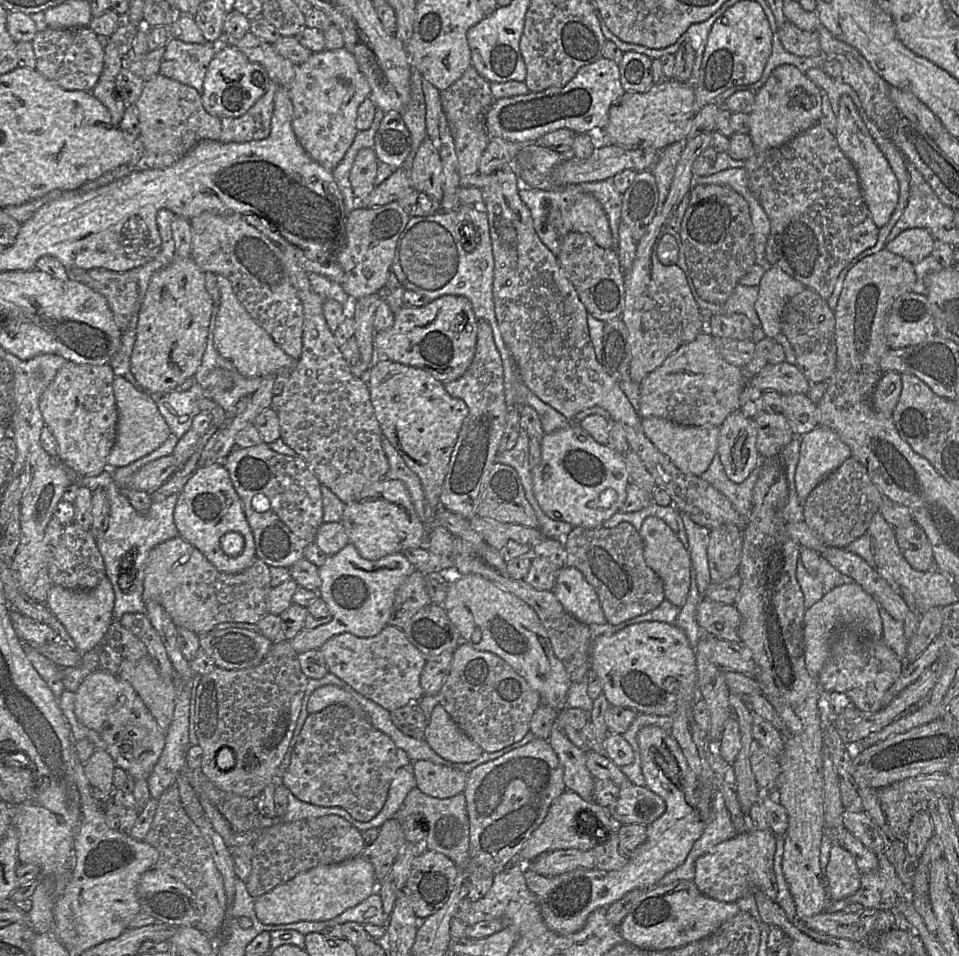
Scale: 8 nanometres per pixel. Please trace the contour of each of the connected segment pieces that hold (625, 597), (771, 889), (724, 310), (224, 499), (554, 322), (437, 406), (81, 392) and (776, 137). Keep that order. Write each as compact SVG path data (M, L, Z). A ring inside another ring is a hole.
M622 522L612 528L574 527L564 538L563 545L567 554L566 565L579 570L593 587L607 623L616 625L645 614L658 607L665 599L663 582L646 564L643 556L642 538L630 523Z
M770 829L737 833L696 860L693 882L703 894L723 902L736 902L756 891L762 891L775 901L777 894L773 868L775 850L776 838Z
M738 283L729 298L722 304L714 304L694 299L700 310L708 309L713 314L741 313L746 315L753 326L760 326L761 321L755 310L755 302L759 295L758 286L747 286Z
M223 462L204 465L187 481L178 495L174 521L179 535L199 549L221 572L236 574L256 560L256 548L242 501Z
M505 167L492 174L492 183L485 188L483 209L487 213L494 259L493 302L495 316L502 338L514 359L523 382L541 401L572 420L580 411L599 406L605 409L611 419L619 424L630 446L651 474L657 486L671 497L672 505L682 514L706 530L722 524L733 524L740 530L746 525L731 502L707 481L679 470L669 458L660 452L646 437L642 418L634 409L620 387L620 381L610 376L596 360L587 325L588 312L580 301L574 286L563 272L556 256L543 244L533 228L533 220L527 206L519 196L523 185L513 169Z
M379 359L371 366L367 385L383 438L389 440L421 480L429 531L433 525L439 524L436 514L442 508L440 496L445 476L468 408L463 400L449 395L444 384L428 372L386 359Z
M67 361L39 399L46 427L57 442L57 459L80 477L98 476L107 468L117 430L117 407L113 392L115 375L109 364L85 365Z
M782 64L772 71L766 83L756 92L754 107L749 117L749 135L754 148L764 150L779 147L819 123L821 118L820 87L796 66Z

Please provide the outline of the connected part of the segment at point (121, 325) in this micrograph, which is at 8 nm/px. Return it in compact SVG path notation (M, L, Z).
M93 268L88 271L88 274L89 286L107 300L118 328L123 332L130 323L135 323L142 302L138 292L135 269L118 273L103 268Z

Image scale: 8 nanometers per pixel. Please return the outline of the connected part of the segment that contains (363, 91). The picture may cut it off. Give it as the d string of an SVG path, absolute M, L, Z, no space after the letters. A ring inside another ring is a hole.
M345 47L312 52L304 63L296 66L290 86L293 132L311 159L326 170L332 172L351 146L358 133L358 107L369 95L369 84Z

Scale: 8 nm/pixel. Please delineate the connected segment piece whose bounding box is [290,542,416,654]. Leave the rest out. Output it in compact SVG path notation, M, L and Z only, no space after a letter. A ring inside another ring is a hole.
M349 542L338 553L328 556L326 562L319 567L321 585L318 596L326 602L332 615L331 621L312 630L303 629L290 640L293 649L298 654L309 650L319 650L330 638L342 633L351 633L361 638L378 635L389 624L388 621L399 587L415 570L416 568L401 552L386 555L378 560L369 560L363 558L356 547Z

